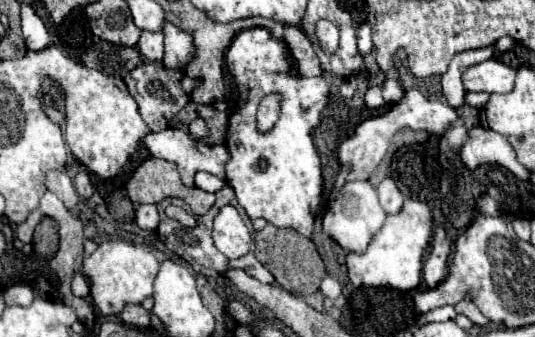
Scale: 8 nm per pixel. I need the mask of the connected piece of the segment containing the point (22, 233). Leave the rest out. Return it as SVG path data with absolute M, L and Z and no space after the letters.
M32 211L32 215L26 219L26 223L20 223L20 225L16 227L16 237L18 237L22 243L30 243L32 231L34 231L36 223L38 223L42 217L44 217L44 215L36 215L36 211Z

